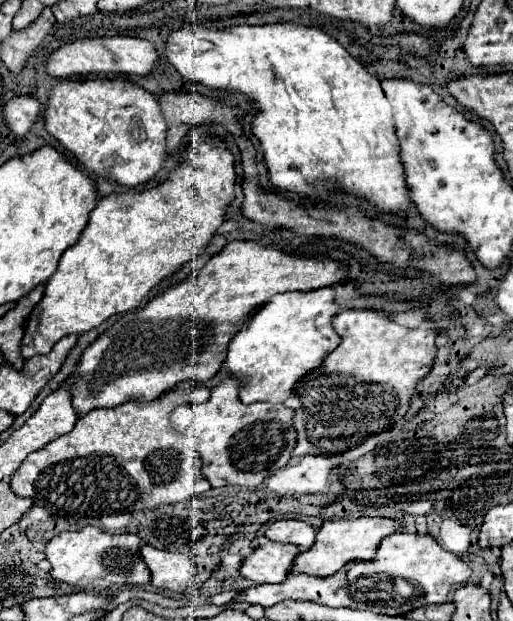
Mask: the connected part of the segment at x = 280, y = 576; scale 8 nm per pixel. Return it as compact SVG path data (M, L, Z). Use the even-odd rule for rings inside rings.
M266 542L242 560L240 574L256 584L278 584L288 576L290 564L298 552L300 548L294 548L292 544Z

